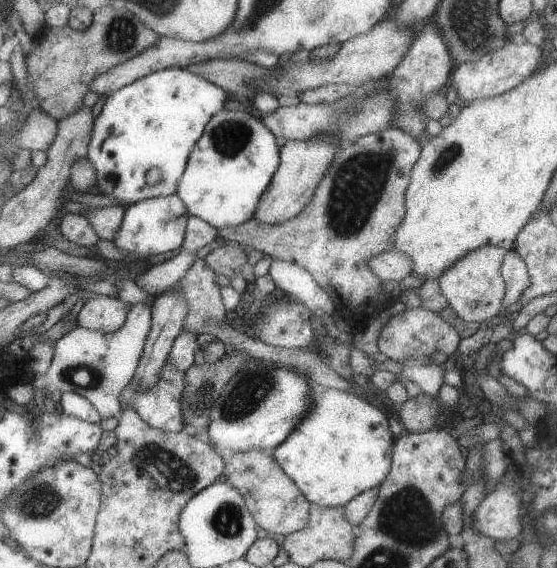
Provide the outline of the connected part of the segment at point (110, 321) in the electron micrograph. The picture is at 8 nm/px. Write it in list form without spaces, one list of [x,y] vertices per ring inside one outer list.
[[[98,294],[82,306],[76,317],[76,323],[78,327],[100,333],[118,331],[126,323],[130,308],[120,298]]]

